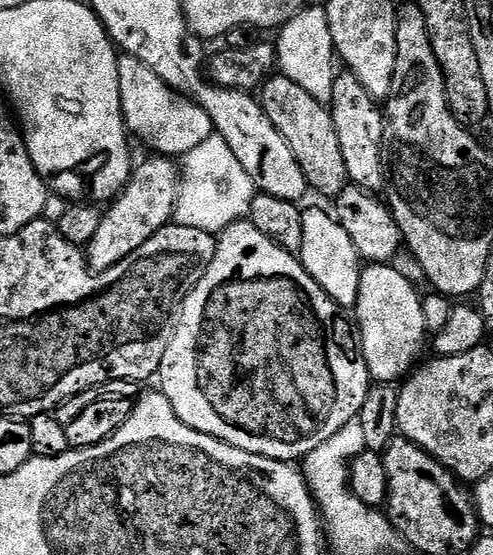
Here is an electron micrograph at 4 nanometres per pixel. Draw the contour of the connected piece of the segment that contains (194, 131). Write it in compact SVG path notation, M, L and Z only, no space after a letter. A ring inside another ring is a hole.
M118 55L119 66L119 94L121 95L121 109L125 119L126 129L134 137L137 136L156 155L170 158L183 158L195 146L207 142L207 138L215 135L213 122L207 110L196 102L183 96L167 86L155 70L149 69L144 62L134 56Z

